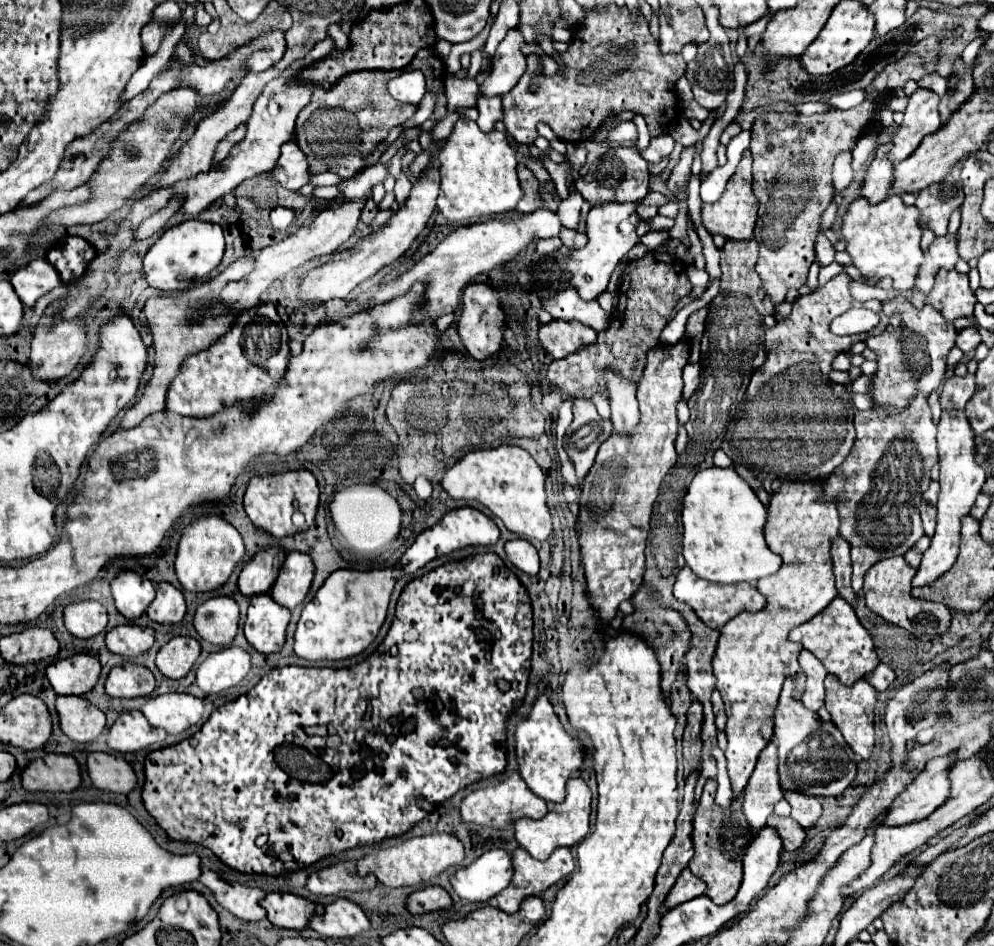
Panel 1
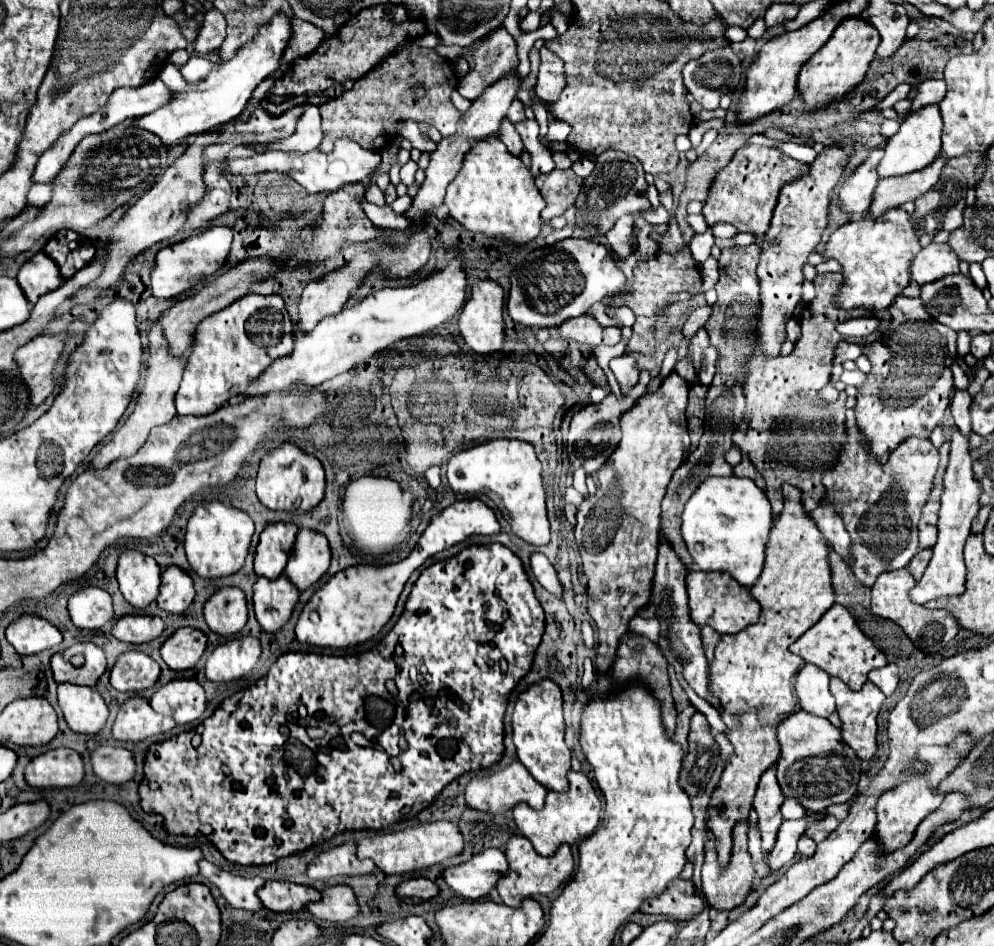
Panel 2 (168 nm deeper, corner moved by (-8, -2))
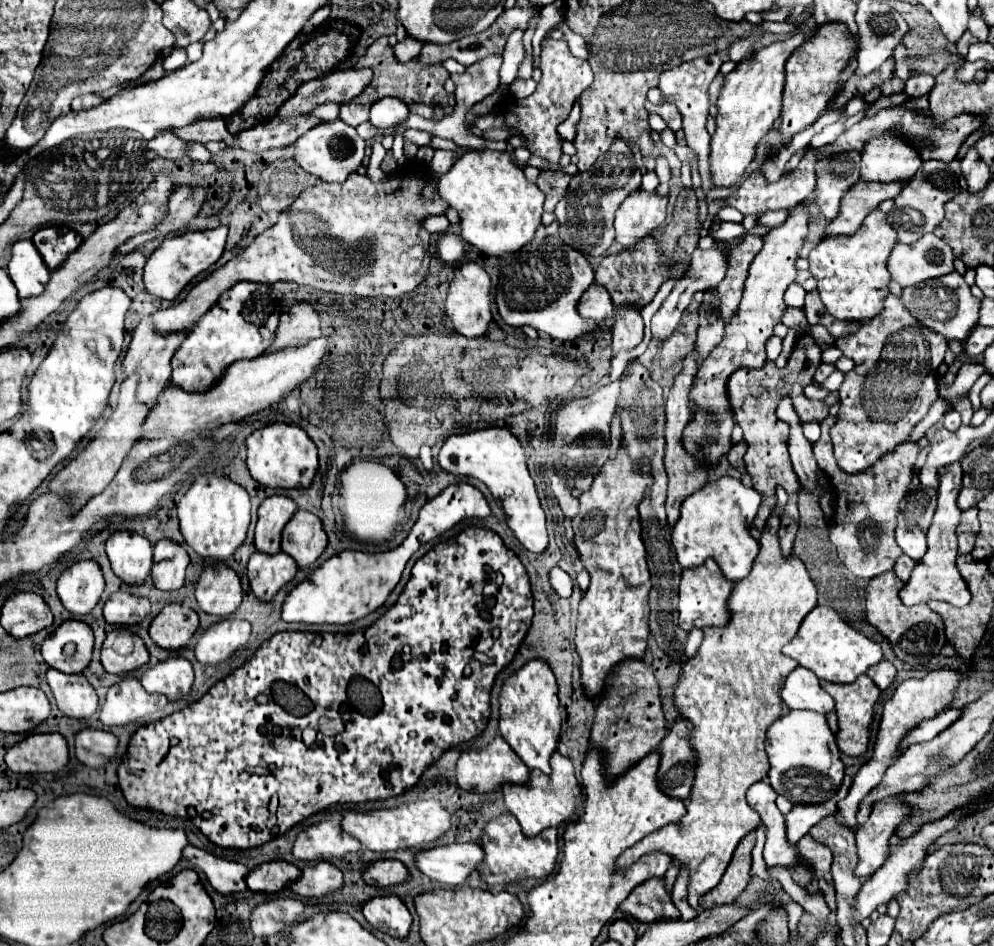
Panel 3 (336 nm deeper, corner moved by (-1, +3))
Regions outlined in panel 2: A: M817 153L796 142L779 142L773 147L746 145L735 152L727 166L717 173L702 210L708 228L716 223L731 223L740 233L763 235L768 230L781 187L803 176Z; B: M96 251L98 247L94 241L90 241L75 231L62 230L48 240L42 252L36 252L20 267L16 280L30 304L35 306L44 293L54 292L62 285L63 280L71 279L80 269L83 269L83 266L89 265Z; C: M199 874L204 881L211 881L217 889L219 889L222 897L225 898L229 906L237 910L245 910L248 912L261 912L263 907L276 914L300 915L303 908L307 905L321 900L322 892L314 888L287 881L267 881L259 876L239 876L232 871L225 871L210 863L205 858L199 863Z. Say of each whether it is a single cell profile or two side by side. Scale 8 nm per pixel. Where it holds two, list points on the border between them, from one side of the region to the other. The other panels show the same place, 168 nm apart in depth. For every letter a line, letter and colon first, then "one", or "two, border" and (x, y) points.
A: two, border (773, 147), (790, 156), (807, 165)
B: two, border (42, 251), (55, 263), (63, 279)
C: two, border (265, 882), (257, 892), (257, 896), (264, 906)

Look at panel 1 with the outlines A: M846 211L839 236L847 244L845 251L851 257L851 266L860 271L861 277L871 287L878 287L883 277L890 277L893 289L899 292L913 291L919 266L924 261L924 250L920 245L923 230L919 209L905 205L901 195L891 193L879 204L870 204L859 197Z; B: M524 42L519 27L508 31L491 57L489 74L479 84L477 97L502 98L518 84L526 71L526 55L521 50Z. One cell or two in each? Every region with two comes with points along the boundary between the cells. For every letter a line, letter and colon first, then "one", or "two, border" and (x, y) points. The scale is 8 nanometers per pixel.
A: one
B: one

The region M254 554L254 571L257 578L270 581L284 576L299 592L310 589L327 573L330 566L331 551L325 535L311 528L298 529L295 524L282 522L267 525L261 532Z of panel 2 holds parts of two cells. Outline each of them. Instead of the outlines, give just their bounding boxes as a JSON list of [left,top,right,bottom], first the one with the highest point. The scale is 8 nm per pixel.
[[254,522,298,581],[283,528,331,592]]

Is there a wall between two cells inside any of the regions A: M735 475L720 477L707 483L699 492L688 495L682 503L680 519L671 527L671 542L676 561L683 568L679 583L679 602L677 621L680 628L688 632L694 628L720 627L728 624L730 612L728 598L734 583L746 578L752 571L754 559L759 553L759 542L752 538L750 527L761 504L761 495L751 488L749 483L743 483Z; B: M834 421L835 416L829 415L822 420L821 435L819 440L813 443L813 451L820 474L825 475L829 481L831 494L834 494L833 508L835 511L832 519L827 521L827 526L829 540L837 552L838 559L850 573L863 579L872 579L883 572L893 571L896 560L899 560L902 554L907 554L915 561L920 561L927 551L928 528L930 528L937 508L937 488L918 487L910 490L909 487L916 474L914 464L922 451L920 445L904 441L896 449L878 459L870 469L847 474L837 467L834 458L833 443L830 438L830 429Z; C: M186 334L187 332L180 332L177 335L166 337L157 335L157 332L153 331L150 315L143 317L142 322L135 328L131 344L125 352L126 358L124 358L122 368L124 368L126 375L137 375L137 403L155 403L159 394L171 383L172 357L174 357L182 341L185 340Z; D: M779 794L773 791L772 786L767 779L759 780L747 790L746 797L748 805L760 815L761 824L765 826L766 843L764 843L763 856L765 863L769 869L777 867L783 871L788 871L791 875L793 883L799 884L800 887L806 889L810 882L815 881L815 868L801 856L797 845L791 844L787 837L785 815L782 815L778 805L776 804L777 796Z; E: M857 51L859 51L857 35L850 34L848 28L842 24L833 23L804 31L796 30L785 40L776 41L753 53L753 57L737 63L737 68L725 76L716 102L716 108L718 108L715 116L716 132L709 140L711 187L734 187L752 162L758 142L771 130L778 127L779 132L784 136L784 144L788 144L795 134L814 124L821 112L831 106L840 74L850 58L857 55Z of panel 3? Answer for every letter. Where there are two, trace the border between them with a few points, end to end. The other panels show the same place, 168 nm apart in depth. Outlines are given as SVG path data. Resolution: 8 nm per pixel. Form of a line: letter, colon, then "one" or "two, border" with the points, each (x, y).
A: two, border (683, 569), (694, 567), (711, 558), (723, 577), (733, 583)
B: two, border (910, 490), (900, 500), (894, 530), (895, 542), (903, 553)
C: one
D: one
E: two, border (816, 28), (813, 34), (785, 60), (784, 87), (777, 126)

